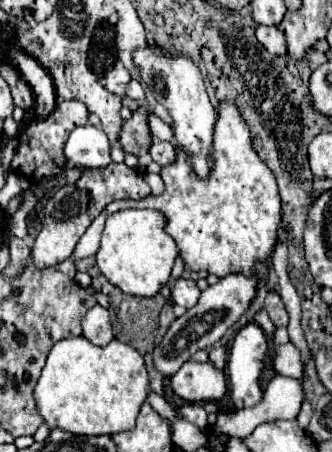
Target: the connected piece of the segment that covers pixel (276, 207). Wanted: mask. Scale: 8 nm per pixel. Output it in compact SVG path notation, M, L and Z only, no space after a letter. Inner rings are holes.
M230 101L220 103L220 115L214 129L214 165L208 179L200 179L188 163L188 155L178 151L174 163L162 167L162 179L166 189L162 195L148 195L140 200L120 199L106 205L106 209L90 223L82 239L78 241L72 257L84 259L96 253L100 247L100 233L108 215L124 209L158 209L164 213L168 225L166 231L174 237L180 257L192 271L208 271L216 277L228 273L244 273L252 277L258 261L270 269L270 255L278 243L280 229L280 197L272 171L256 155L250 141L250 131Z

